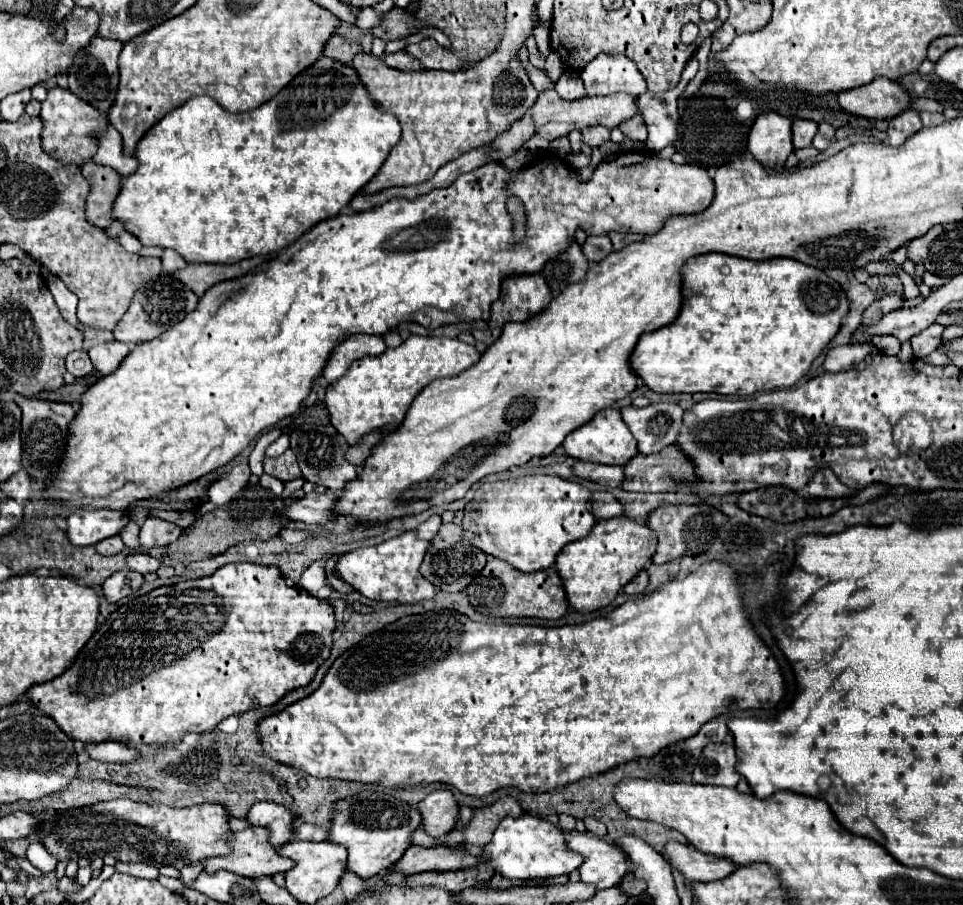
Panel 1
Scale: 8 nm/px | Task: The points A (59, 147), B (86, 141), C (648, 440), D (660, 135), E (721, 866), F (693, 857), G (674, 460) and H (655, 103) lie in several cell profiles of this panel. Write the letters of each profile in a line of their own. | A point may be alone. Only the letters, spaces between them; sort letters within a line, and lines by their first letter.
A B
C
D H
E F
G

